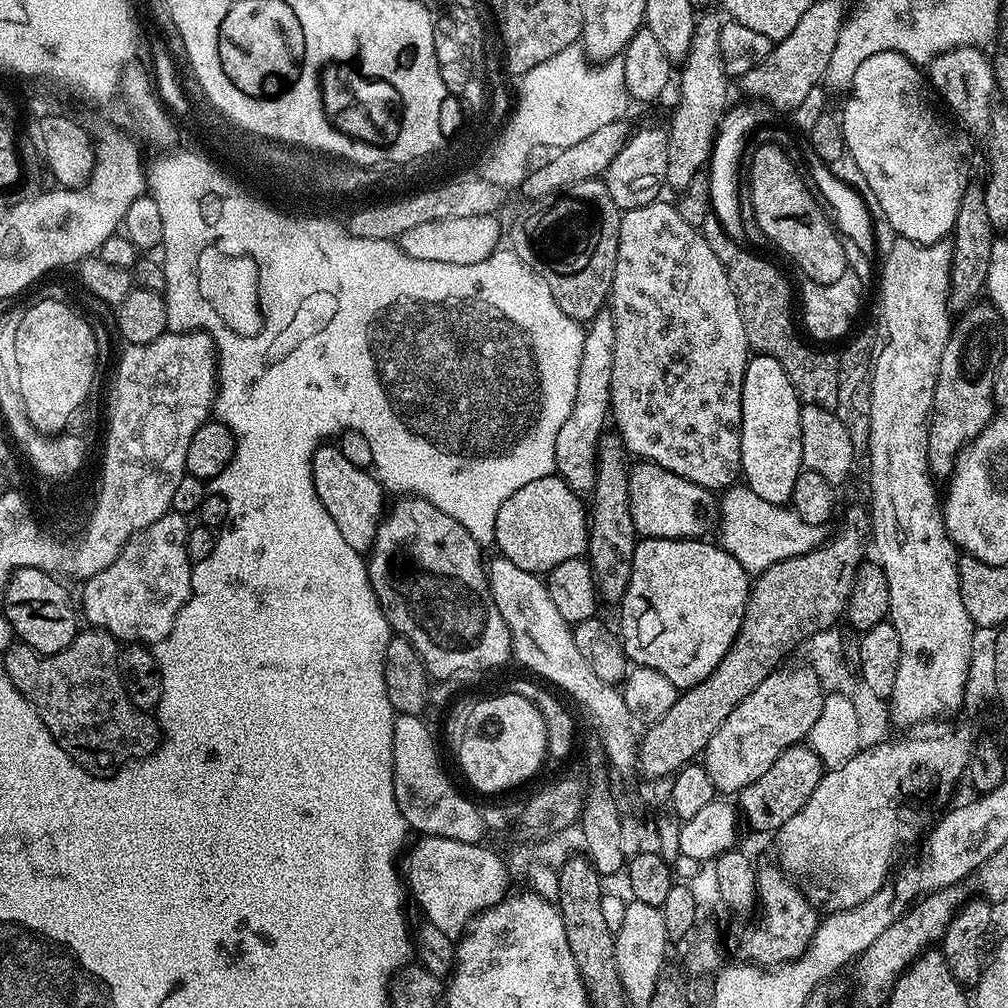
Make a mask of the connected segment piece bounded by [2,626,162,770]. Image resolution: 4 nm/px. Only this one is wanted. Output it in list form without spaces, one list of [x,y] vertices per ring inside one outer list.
[[[86,628],[85,632],[84,629],[77,631],[70,646],[49,656],[34,650],[29,644],[14,642],[2,653],[2,662],[6,666],[6,674],[10,674],[10,682],[14,682],[16,689],[34,706],[46,730],[50,730],[66,754],[70,754],[77,764],[96,770],[112,770],[130,760],[151,756],[160,745],[162,733],[155,715],[134,706],[134,702],[130,702],[130,694],[126,694],[126,686],[120,677],[116,637],[101,628]]]

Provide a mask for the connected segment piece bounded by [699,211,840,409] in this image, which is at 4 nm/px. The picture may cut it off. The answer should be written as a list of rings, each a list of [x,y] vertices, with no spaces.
[[[715,212],[706,214],[706,220],[699,229],[704,233],[706,242],[710,242],[710,250],[718,254],[718,262],[722,262],[732,284],[742,322],[746,326],[749,349],[753,353],[774,358],[774,362],[778,362],[782,370],[786,370],[794,390],[804,404],[835,409],[838,402],[840,357],[835,351],[815,352],[811,343],[804,344],[805,337],[798,331],[797,321],[796,324],[792,321],[792,288],[788,285],[787,278],[770,261],[747,252],[743,243],[731,240],[722,222],[718,222]]]

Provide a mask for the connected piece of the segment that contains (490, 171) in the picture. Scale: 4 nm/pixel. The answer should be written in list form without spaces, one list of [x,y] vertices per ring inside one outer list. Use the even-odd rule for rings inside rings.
[[[579,43],[554,54],[554,58],[546,58],[531,75],[522,78],[518,83],[518,95],[520,108],[513,111],[516,120],[511,120],[512,128],[504,132],[504,140],[487,153],[489,156],[482,170],[484,178],[509,190],[523,185],[530,171],[528,159],[534,146],[550,146],[557,150],[574,146],[574,142],[590,138],[594,130],[608,122],[625,119],[624,111],[630,105],[623,59],[613,58],[593,66]]]

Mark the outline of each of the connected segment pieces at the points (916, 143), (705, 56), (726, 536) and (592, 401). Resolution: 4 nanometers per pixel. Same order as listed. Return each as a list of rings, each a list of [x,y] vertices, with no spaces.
[[[879,52],[870,54],[862,66],[858,66],[858,71],[854,74],[854,82],[846,90],[848,96],[844,100],[844,112],[839,113],[840,125],[844,131],[844,147],[847,155],[856,163],[858,170],[862,170],[866,182],[870,182],[870,190],[878,198],[886,218],[890,218],[890,226],[894,226],[897,237],[905,240],[913,240],[915,244],[937,244],[939,240],[945,239],[951,233],[954,222],[958,218],[958,202],[962,202],[964,187],[970,182],[968,176],[968,140],[969,137],[963,131],[955,132],[950,125],[944,124],[940,116],[932,109],[932,104],[928,101],[928,96],[924,93],[926,88],[926,76],[923,71],[910,58],[906,58],[901,52]]]
[[[701,15],[696,21],[696,33],[692,39],[692,45],[688,51],[687,58],[682,61],[681,70],[678,72],[678,84],[680,80],[680,101],[676,104],[676,109],[672,112],[672,128],[667,129],[668,134],[668,161],[666,162],[666,178],[668,179],[668,184],[671,187],[676,187],[676,190],[683,190],[686,188],[687,184],[691,182],[691,179],[695,175],[703,173],[705,171],[706,165],[711,161],[712,158],[712,145],[716,143],[716,134],[720,131],[720,124],[724,121],[724,114],[728,111],[730,107],[730,101],[728,101],[728,83],[730,83],[730,77],[727,72],[724,71],[724,63],[722,62],[722,54],[720,53],[720,25],[722,23],[721,17],[716,16],[704,16]]]
[[[732,485],[723,496],[718,506],[719,543],[750,574],[762,573],[786,558],[813,552],[829,539],[827,525],[805,522],[791,507],[770,503],[747,485]]]
[[[601,310],[587,325],[584,334],[584,346],[582,348],[582,366],[578,368],[578,394],[574,396],[574,406],[570,406],[570,415],[566,418],[566,422],[562,422],[562,430],[558,430],[558,438],[554,441],[554,458],[556,459],[555,471],[558,475],[571,486],[574,491],[581,494],[591,493],[592,487],[596,484],[596,455],[600,449],[600,438],[605,435],[606,428],[604,423],[608,424],[610,420],[610,409],[612,406],[612,391],[610,390],[610,382],[612,381],[612,367],[614,366],[614,338],[616,337],[616,327],[614,326],[614,318],[611,311]]]

